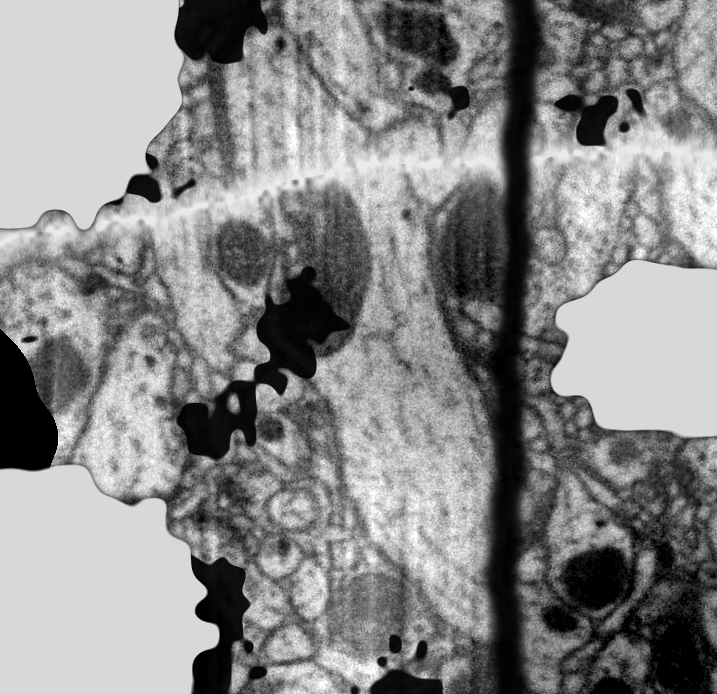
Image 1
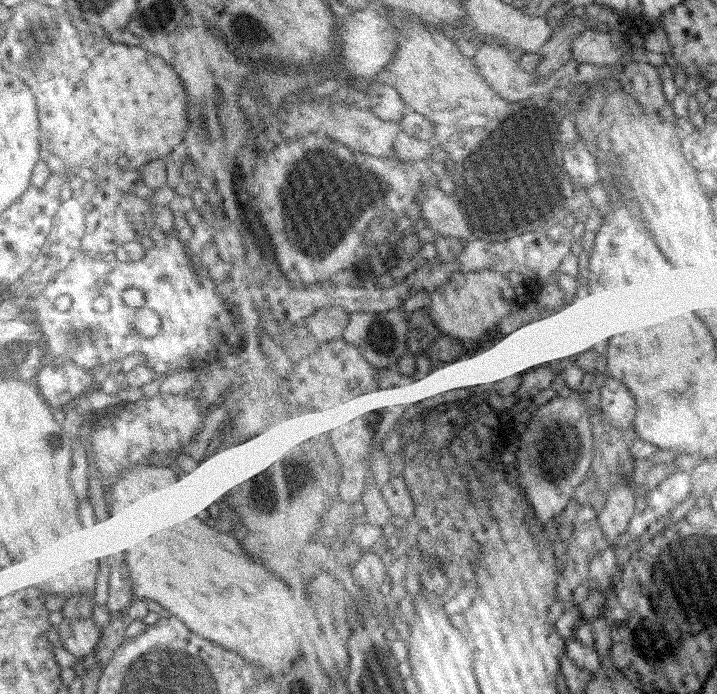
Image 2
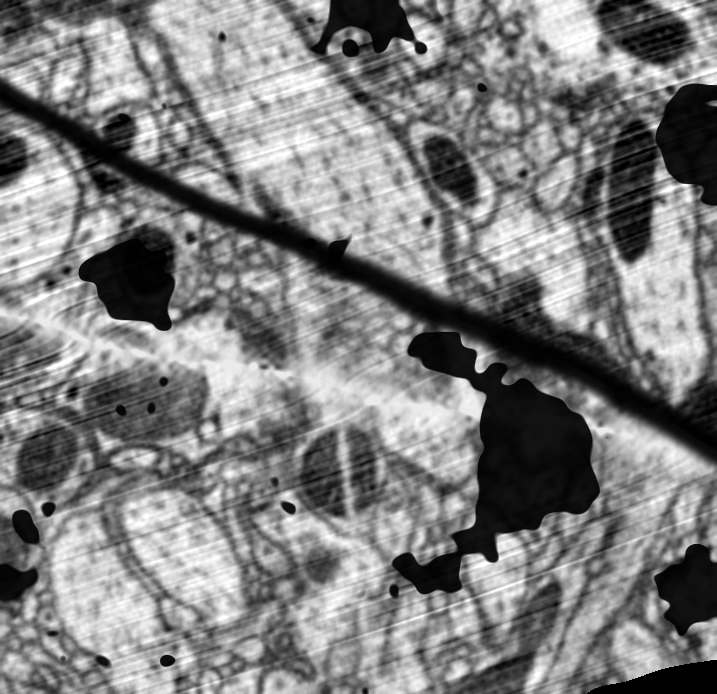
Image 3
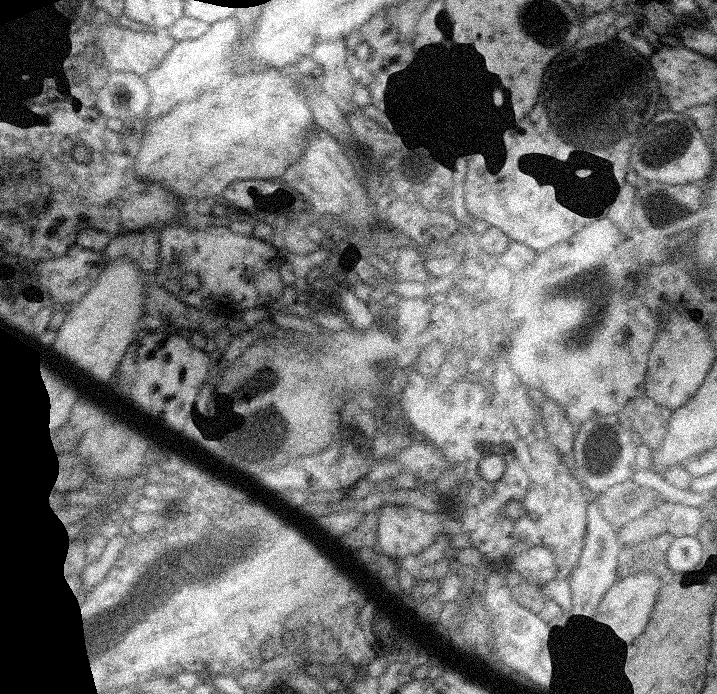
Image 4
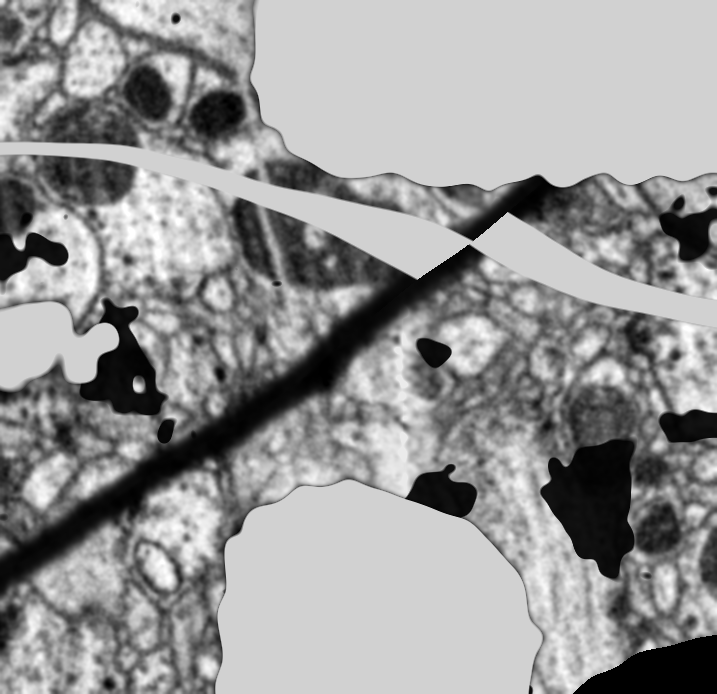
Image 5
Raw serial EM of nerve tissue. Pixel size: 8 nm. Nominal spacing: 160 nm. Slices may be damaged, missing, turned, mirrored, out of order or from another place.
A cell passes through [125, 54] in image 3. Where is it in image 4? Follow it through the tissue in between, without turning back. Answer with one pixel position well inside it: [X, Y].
[686, 77]

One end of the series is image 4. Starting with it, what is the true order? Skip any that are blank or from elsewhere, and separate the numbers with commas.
4, 5, 2, 3, 1

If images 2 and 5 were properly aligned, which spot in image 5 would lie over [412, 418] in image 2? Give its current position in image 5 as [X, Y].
[448, 441]

